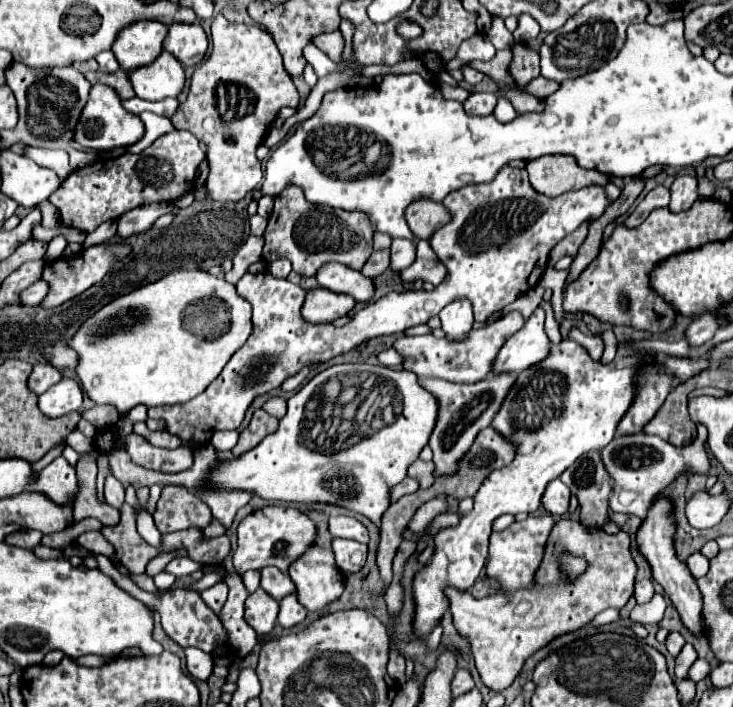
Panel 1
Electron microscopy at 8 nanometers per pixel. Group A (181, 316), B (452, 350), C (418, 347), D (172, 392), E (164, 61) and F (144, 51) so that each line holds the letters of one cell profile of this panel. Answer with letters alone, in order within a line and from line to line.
A D
B C
E
F

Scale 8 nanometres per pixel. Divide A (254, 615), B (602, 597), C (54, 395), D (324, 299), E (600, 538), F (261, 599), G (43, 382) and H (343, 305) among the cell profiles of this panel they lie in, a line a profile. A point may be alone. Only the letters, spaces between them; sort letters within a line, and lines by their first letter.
A F
B E
C
D H
G

